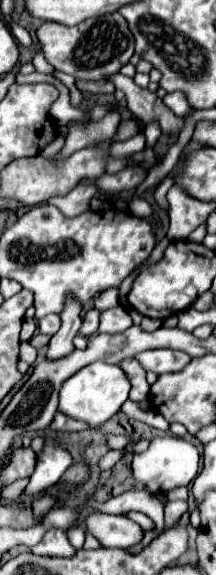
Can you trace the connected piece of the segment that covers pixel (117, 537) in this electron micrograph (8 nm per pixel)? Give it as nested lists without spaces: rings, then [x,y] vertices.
[[[93,511],[85,517],[83,527],[103,547],[133,547],[143,539],[143,529],[125,515]]]

